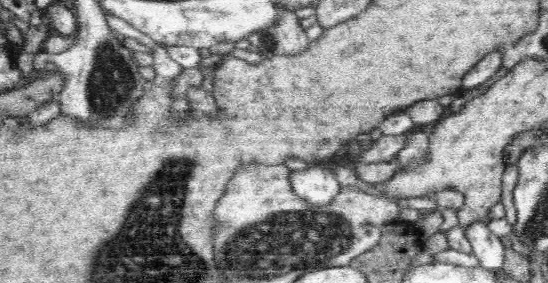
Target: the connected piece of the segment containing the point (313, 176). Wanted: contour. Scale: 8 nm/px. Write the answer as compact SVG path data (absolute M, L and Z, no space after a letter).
M310 165L304 170L292 171L288 179L294 193L313 206L332 204L341 196L341 184L325 166Z

